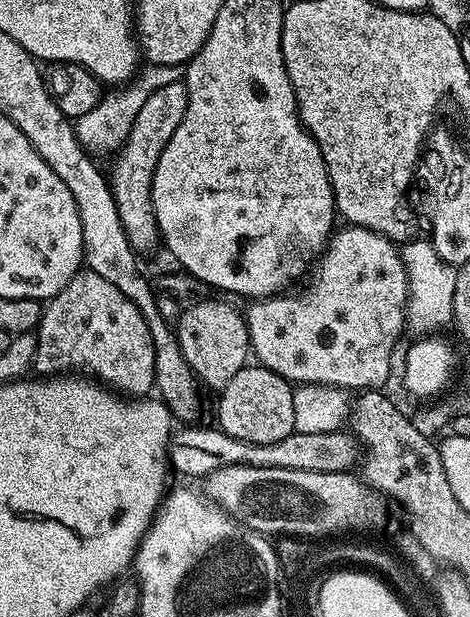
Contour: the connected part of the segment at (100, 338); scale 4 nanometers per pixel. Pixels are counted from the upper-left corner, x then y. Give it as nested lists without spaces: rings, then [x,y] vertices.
[[[80,269],[65,289],[46,303],[35,339],[37,352],[33,370],[39,373],[36,375],[59,376],[64,372],[84,370],[92,374],[87,376],[100,383],[111,382],[110,389],[120,390],[115,391],[120,395],[147,396],[152,393],[155,385],[153,336],[141,312],[137,312],[134,304],[113,288],[109,280],[97,276],[97,272]]]

